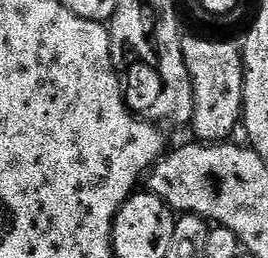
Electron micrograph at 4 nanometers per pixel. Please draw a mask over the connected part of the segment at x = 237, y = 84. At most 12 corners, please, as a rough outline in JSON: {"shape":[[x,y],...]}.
{"shape":[[182,37],[192,137],[230,141],[245,109],[242,47]]}

